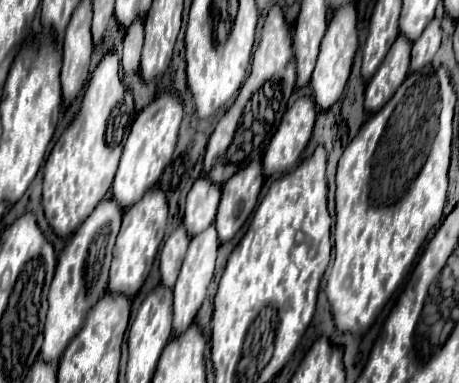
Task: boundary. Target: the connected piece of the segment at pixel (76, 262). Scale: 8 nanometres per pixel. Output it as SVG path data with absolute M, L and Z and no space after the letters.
M113 197L99 201L99 207L95 207L95 211L79 225L79 231L75 231L75 235L65 245L65 249L59 253L55 277L49 289L49 309L47 309L45 329L43 329L43 337L45 337L41 347L43 361L49 361L49 363L59 361L67 343L81 329L85 313L107 291L111 251L121 225L121 215L123 215L123 209L119 207L119 203L115 203Z

